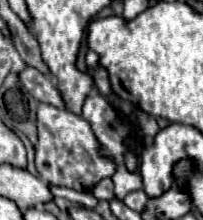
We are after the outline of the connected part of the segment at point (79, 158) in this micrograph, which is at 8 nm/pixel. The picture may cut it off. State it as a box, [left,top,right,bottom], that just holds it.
[35,103,113,191]

